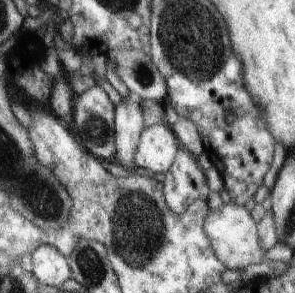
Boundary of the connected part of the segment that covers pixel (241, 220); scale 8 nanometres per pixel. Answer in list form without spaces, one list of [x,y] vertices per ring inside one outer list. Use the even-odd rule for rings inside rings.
[[[224,203],[216,210],[211,210],[205,222],[206,230],[212,238],[216,254],[229,266],[229,268],[241,268],[252,266],[262,262],[266,258],[266,252],[262,248],[262,238],[260,236],[261,223],[254,220],[249,208],[245,205]]]

